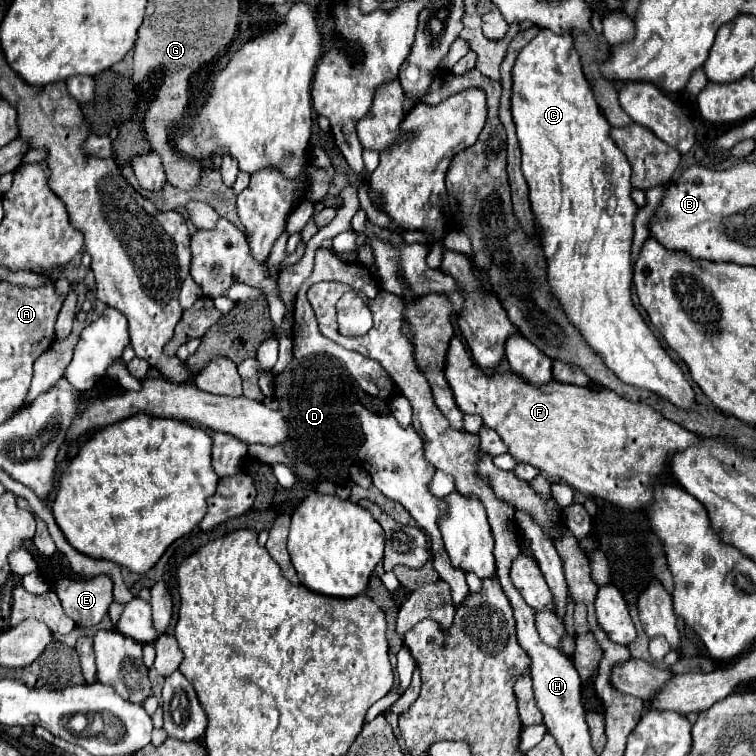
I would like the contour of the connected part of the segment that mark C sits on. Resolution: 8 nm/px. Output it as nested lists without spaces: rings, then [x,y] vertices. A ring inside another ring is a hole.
[[[543,28],[517,56],[513,66],[511,112],[523,152],[523,174],[529,184],[529,198],[539,228],[539,240],[547,258],[547,280],[569,322],[579,330],[593,354],[613,370],[625,384],[655,392],[677,408],[695,406],[695,392],[681,368],[669,358],[655,334],[631,300],[633,264],[633,220],[639,206],[631,198],[631,166],[609,136],[611,124],[599,110],[593,90],[583,76],[579,54],[569,34],[555,34]]]

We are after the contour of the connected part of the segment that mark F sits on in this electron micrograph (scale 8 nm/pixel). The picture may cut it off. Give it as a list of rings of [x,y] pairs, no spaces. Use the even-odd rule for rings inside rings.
[[[455,336],[449,344],[445,376],[455,394],[459,410],[465,414],[479,414],[487,428],[497,430],[503,442],[509,446],[509,454],[517,462],[527,462],[541,472],[551,474],[553,478],[565,480],[565,484],[569,484],[573,490],[587,496],[599,496],[605,502],[611,502],[623,510],[647,510],[647,506],[651,506],[651,500],[655,498],[655,482],[657,478],[663,480],[671,456],[699,442],[697,434],[685,430],[673,420],[667,420],[651,406],[641,402],[629,402],[609,388],[559,384],[555,380],[547,386],[533,388],[509,370],[483,372],[479,370],[469,348],[459,336]]]

